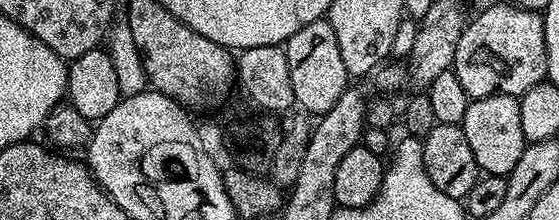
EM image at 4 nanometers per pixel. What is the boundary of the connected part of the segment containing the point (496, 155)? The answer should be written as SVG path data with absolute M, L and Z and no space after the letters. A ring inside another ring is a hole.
M492 94L470 101L460 128L471 144L478 171L489 176L507 176L519 164L527 145L523 136L523 123L519 108L521 99L515 94Z

